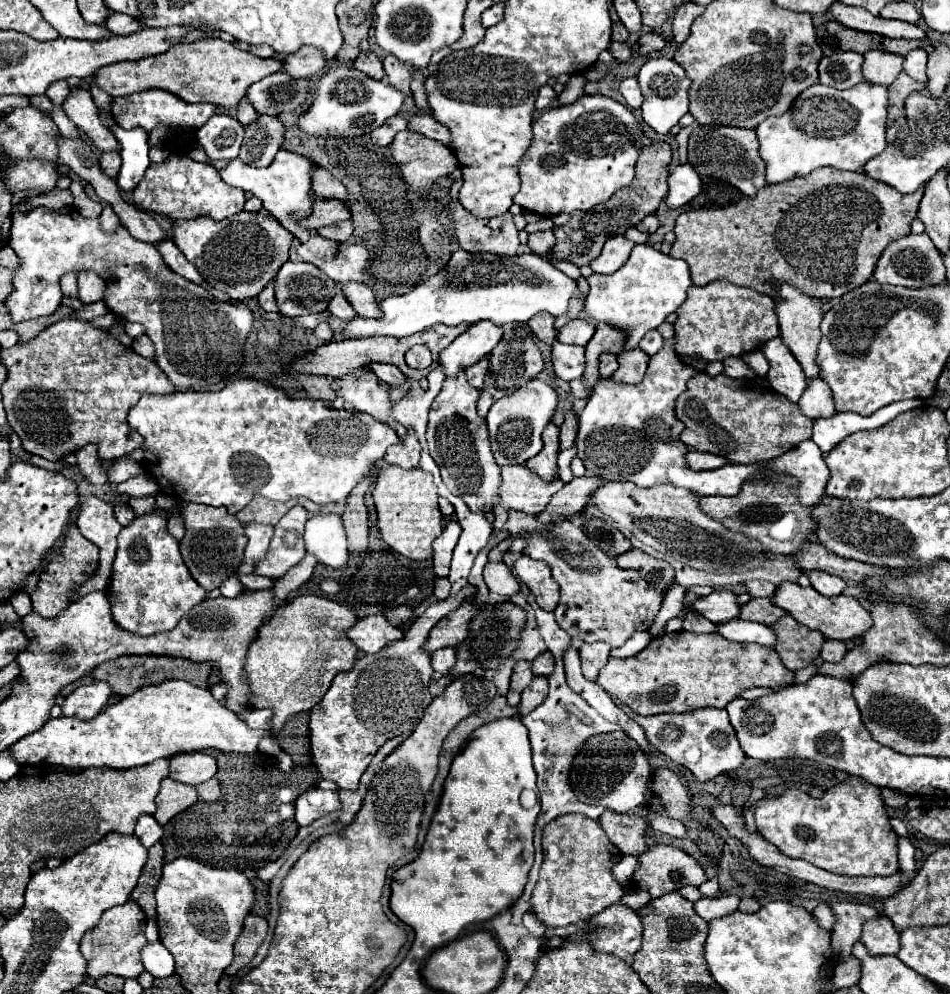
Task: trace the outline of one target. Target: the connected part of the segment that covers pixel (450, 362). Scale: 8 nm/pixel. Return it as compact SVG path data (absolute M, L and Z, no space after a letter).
M477 322L471 324L467 332L459 334L439 356L441 366L447 376L455 376L459 368L467 368L479 362L483 356L491 354L491 350L501 340L503 330L495 326L495 322Z

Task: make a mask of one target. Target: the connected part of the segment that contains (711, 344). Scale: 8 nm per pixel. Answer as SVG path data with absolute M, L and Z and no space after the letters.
M715 280L707 286L691 286L687 300L677 310L673 326L675 352L679 356L697 356L707 362L759 350L767 340L779 336L773 298L751 288L735 286L727 280Z

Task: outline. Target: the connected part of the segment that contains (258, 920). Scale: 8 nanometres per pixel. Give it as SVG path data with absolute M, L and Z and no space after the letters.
M249 914L245 918L243 932L235 940L235 958L233 958L231 966L227 966L225 974L233 976L237 970L241 970L243 966L247 966L253 960L257 948L265 940L265 936L267 936L267 920L261 918L261 916Z

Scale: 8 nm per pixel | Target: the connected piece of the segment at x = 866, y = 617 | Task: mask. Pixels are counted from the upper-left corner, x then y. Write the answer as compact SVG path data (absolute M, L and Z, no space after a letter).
M781 582L775 594L771 596L771 602L783 608L787 614L791 614L803 626L811 630L819 630L823 632L825 638L831 638L831 640L859 638L873 624L869 610L863 608L863 604L857 602L855 598L849 598L845 594L835 596L835 598L823 598L823 594L819 594L815 588L803 588L797 582Z

